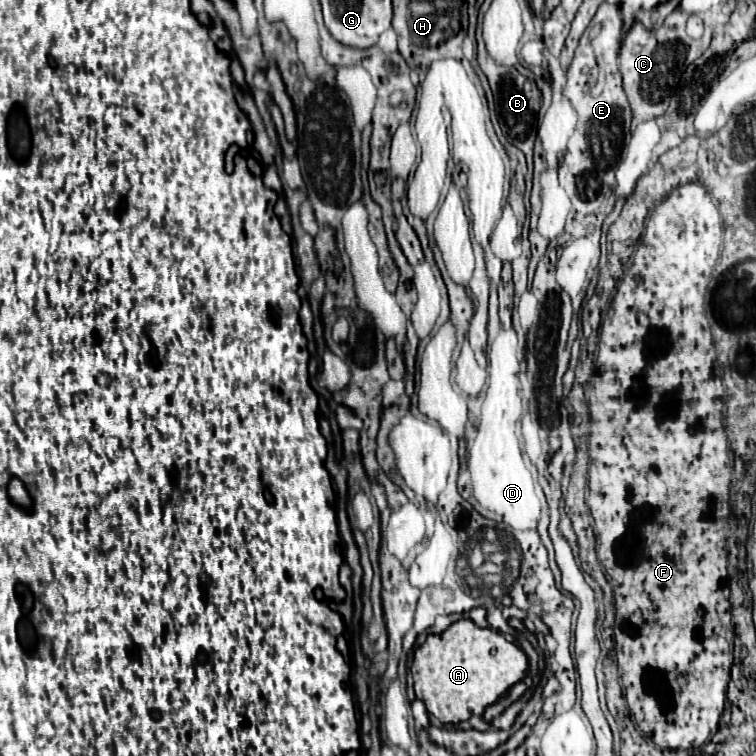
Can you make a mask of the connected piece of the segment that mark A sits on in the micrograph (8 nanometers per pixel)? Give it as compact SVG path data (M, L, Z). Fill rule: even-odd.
M468 618L454 622L442 634L430 634L426 642L416 648L414 664L410 668L416 698L422 700L426 710L444 724L458 724L472 716L482 716L484 708L520 682L526 670L528 658L520 648L492 628L478 628Z

